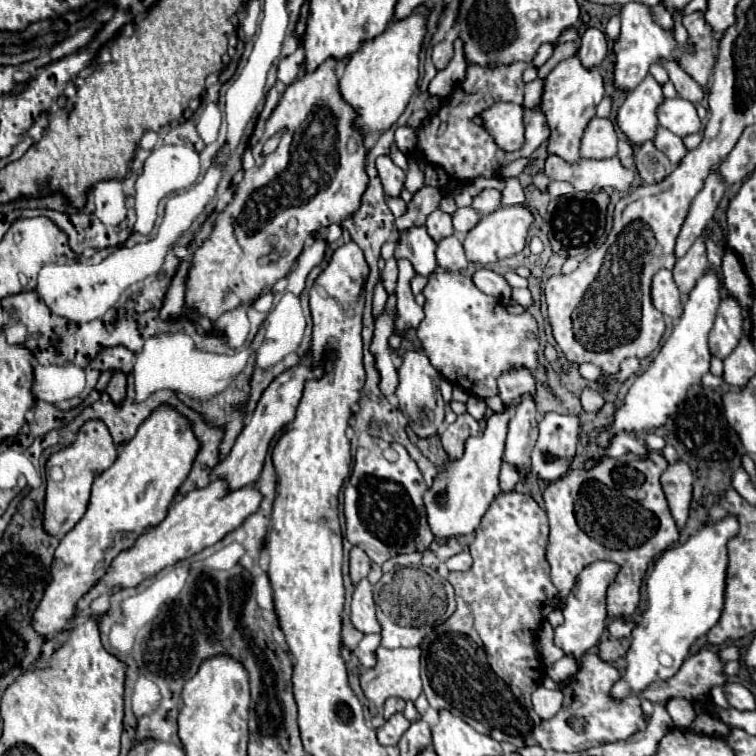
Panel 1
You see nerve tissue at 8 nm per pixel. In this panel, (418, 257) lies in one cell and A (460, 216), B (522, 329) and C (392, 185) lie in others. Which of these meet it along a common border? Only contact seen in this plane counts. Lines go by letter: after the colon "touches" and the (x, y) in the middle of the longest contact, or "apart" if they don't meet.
A: apart
B: touches (430, 273)
C: apart

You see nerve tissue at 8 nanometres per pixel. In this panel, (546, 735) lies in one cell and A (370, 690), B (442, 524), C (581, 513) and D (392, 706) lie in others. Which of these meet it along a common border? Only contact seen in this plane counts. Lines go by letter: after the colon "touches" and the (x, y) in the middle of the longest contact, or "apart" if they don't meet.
A: touches (420, 669)
B: touches (484, 513)
C: touches (547, 560)
D: apart

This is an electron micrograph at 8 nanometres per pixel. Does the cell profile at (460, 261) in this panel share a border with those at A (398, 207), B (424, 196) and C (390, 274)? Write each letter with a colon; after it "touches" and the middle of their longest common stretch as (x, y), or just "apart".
A: apart
B: apart
C: apart

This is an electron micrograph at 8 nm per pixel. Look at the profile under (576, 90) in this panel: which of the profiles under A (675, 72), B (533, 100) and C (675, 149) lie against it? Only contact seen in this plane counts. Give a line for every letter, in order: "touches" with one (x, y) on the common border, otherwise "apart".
A: apart
B: touches (542, 92)
C: apart

